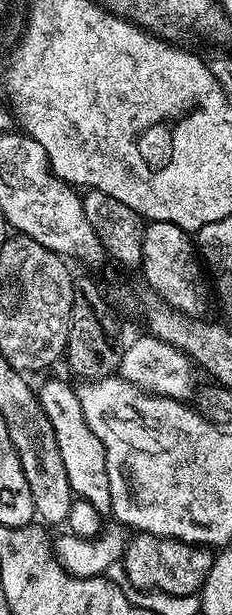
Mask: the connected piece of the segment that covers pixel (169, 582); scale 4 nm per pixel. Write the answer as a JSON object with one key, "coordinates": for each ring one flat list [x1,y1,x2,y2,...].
{"coordinates":[[137,533,125,548,125,564,128,584,137,591,159,590,173,597,192,598,200,594,215,556,212,548,192,545,174,537,160,537,154,533]]}

